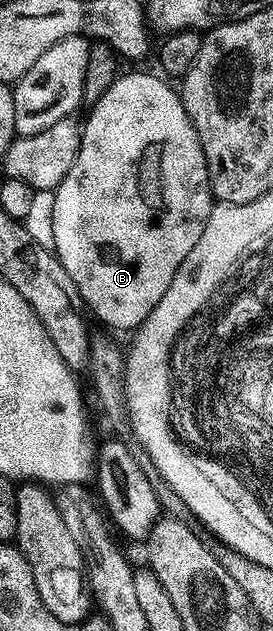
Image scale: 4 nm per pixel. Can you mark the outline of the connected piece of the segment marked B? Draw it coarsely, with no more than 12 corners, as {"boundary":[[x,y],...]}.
{"boundary":[[121,74],[54,197],[85,308],[142,326],[214,206],[177,88]]}

